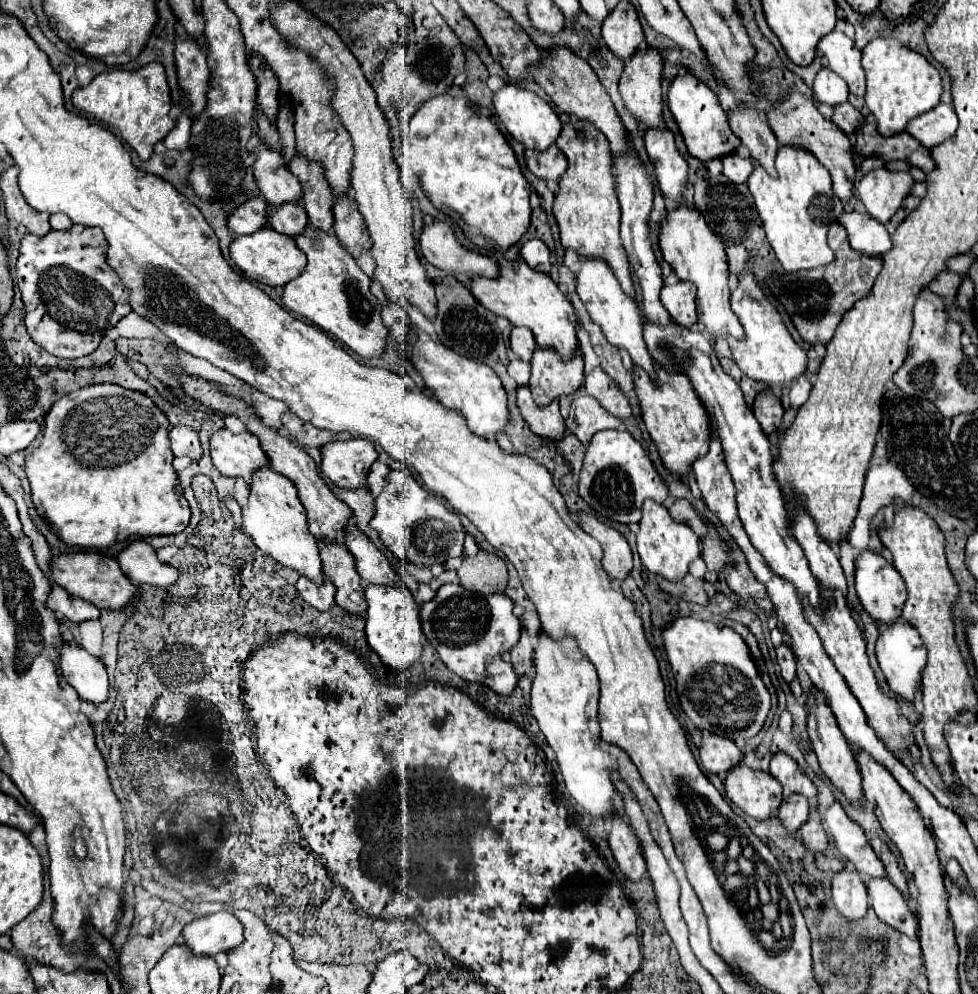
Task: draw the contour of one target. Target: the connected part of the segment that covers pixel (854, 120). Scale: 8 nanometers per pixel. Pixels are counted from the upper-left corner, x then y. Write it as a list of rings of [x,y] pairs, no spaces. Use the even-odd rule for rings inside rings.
[[[848,102],[840,104],[840,106],[834,106],[834,116],[832,116],[832,122],[848,136],[852,136],[860,126],[862,126],[862,114]]]

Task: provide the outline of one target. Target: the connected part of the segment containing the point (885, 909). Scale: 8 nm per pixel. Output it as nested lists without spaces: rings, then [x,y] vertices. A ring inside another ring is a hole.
[[[870,880],[866,882],[868,894],[870,894],[870,906],[876,910],[876,916],[896,928],[898,932],[906,934],[908,938],[918,936],[918,916],[906,904],[906,898],[890,880]]]

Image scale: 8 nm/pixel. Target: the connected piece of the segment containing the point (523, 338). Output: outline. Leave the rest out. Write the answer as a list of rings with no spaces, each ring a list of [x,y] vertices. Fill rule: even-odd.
[[[512,328],[510,348],[518,358],[522,358],[524,362],[530,362],[532,352],[536,350],[536,342],[532,340],[532,332],[528,328]]]

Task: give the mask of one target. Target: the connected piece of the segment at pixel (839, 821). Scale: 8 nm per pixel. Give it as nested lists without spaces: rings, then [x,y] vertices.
[[[836,802],[828,812],[826,812],[826,830],[834,838],[840,856],[846,860],[854,862],[854,868],[858,868],[860,874],[870,878],[888,878],[882,860],[878,860],[876,852],[868,844],[864,830],[860,824],[848,818],[844,808]]]

